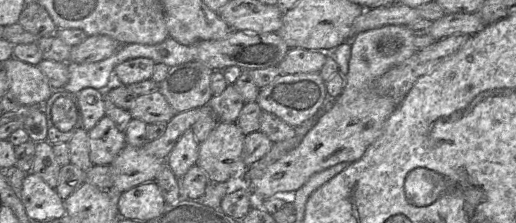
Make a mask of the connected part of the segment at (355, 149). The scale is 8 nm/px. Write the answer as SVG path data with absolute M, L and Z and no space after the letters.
M385 25L354 35L350 40L351 55L341 94L332 100L331 107L320 116L298 147L271 164L263 175L250 181L250 192L260 199L289 197L315 173L340 162L351 163L360 159L367 148L381 135L388 117L396 109L396 104L390 97L373 93L370 84L374 79L383 75L393 66L404 62L416 52L412 43L414 36L406 25Z

